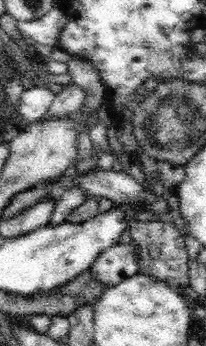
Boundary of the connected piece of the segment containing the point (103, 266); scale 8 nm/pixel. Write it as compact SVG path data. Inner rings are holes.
M109 247L103 251L95 261L89 271L92 279L106 290L117 287L123 280L134 277L137 274L138 266L135 263L135 247Z

